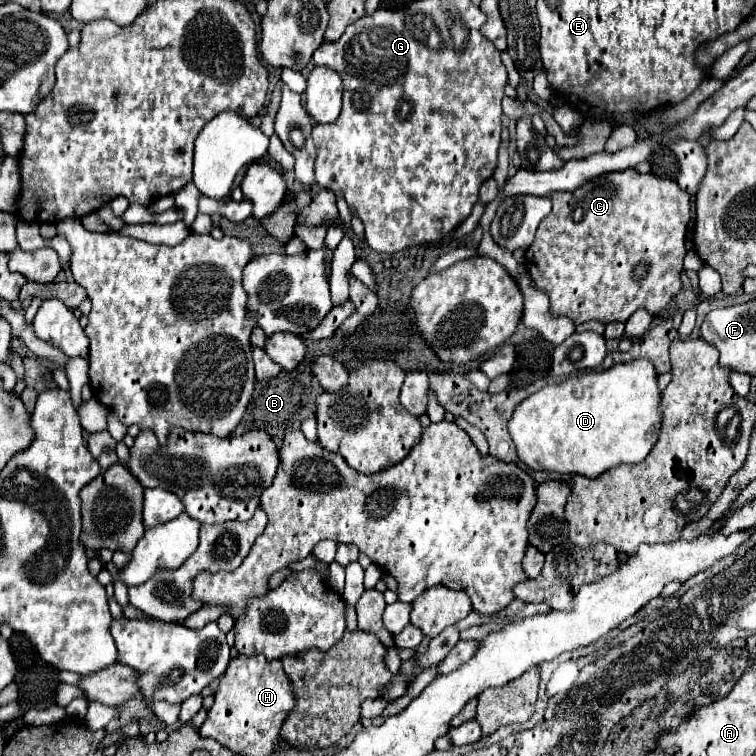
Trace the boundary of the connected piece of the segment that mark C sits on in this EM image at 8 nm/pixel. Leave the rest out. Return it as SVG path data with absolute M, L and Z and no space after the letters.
M625 169L625 171L617 171L617 173L607 173L591 183L587 183L585 187L569 193L569 191L557 191L549 195L553 201L553 211L541 221L537 235L533 239L533 243L527 247L525 251L525 267L531 275L531 279L535 281L535 285L543 291L547 291L549 299L551 299L551 313L553 315L565 315L569 317L575 325L585 323L585 321L601 321L601 323L611 323L611 321L627 321L637 309L647 309L653 317L659 315L661 311L665 311L669 307L669 303L673 301L673 297L681 291L681 273L683 273L683 257L685 257L685 233L687 233L687 225L691 221L691 197L671 179L661 179L659 175L643 175L635 169Z

